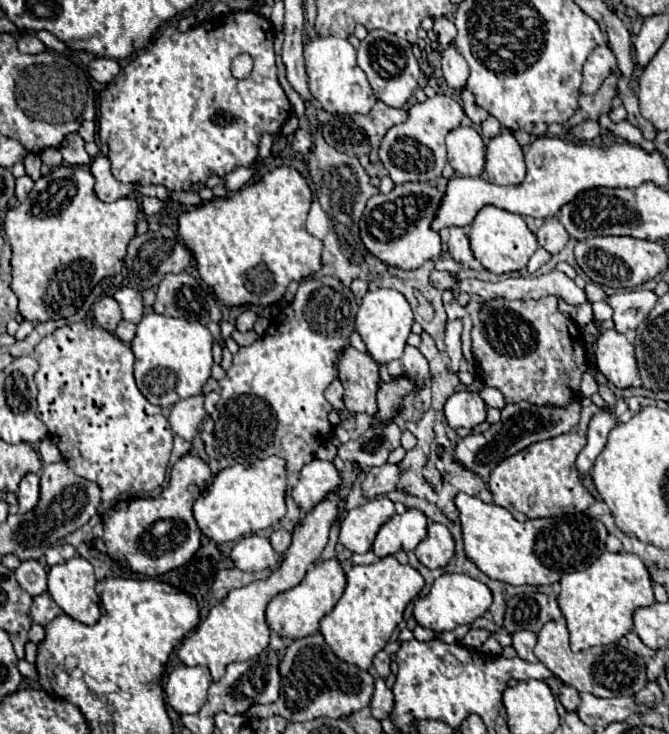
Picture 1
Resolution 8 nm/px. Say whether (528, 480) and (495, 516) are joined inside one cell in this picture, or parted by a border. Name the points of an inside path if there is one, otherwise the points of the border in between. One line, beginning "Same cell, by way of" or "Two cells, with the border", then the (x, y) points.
Two cells, with the border (494, 503), (499, 505), (499, 507), (503, 507), (503, 509), (506, 509), (511, 515), (520, 520), (560, 517), (584, 512)

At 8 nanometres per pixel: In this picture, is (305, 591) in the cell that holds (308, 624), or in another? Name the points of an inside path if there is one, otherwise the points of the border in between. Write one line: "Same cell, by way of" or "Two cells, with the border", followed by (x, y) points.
Same cell, by way of (303, 608)

